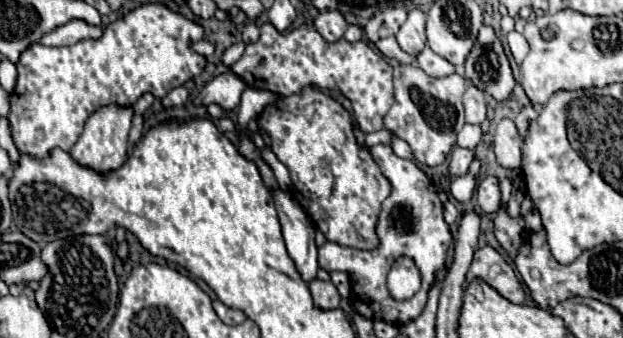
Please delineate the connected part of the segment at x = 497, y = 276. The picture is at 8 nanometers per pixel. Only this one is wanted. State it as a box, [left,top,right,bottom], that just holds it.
[469,247,525,303]

